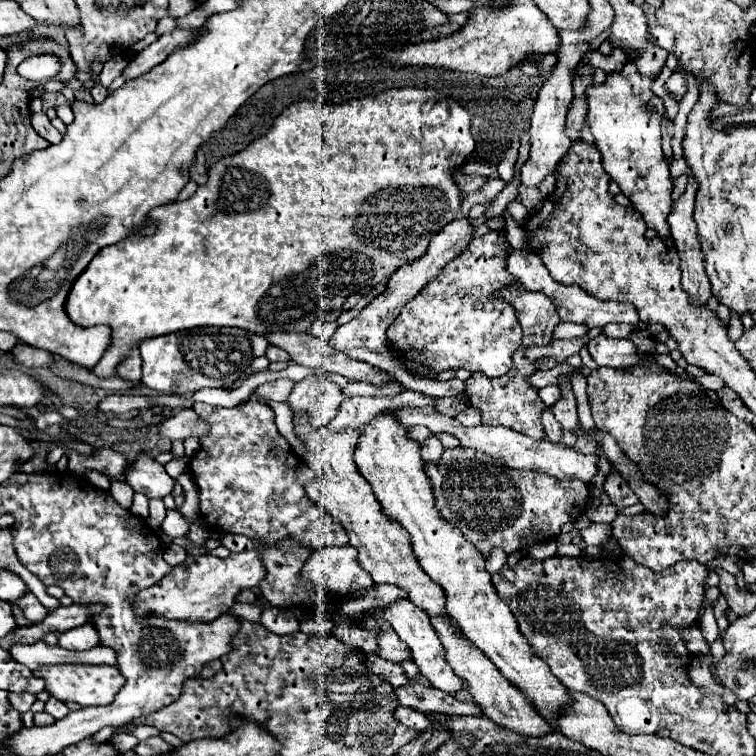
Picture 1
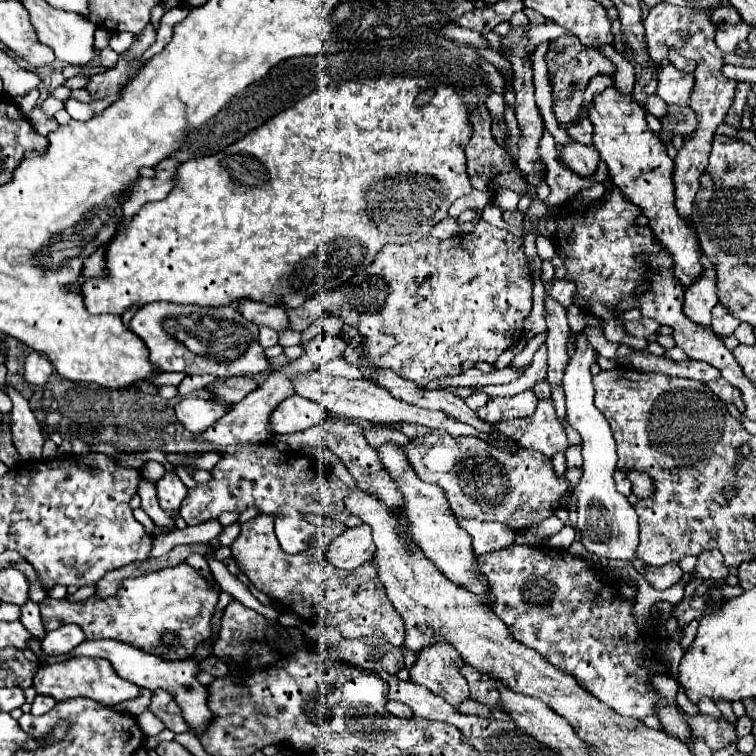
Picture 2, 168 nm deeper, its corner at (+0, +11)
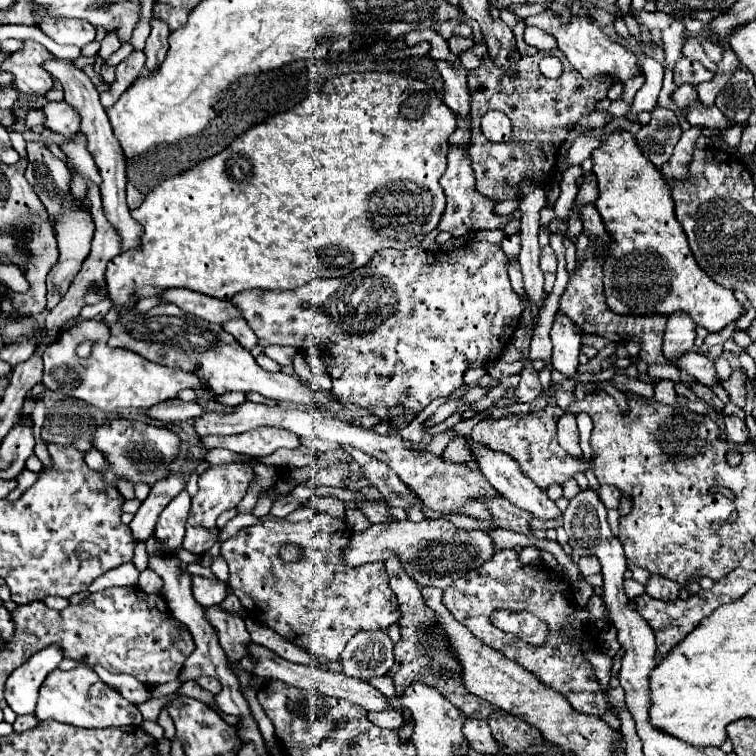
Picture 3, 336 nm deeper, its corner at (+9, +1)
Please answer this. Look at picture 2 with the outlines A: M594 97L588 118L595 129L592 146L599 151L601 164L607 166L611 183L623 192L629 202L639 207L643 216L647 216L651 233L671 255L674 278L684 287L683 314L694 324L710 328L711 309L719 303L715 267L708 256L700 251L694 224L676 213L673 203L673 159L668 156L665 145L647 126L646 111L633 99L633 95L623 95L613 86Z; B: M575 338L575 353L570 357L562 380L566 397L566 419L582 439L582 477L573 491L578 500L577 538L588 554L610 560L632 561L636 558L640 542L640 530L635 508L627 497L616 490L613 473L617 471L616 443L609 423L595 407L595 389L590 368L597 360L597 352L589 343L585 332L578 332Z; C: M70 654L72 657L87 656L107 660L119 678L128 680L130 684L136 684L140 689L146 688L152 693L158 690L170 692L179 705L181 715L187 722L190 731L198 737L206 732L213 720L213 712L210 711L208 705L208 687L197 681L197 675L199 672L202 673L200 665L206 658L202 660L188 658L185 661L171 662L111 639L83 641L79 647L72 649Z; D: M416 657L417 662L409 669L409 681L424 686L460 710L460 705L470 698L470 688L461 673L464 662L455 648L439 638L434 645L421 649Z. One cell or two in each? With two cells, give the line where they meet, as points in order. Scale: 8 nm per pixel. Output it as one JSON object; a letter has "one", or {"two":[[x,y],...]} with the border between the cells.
{"A":{"two":[[701,252],[699,259],[703,266],[703,271],[695,281],[684,288]]},"B":"one","C":"one","D":"one"}

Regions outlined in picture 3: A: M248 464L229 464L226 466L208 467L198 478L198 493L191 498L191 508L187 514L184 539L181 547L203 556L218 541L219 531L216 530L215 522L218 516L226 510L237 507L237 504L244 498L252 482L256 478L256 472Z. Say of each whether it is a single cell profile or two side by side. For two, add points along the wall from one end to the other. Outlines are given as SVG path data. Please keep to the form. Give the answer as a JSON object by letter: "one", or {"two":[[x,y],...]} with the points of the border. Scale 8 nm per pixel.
{"A":"one"}

